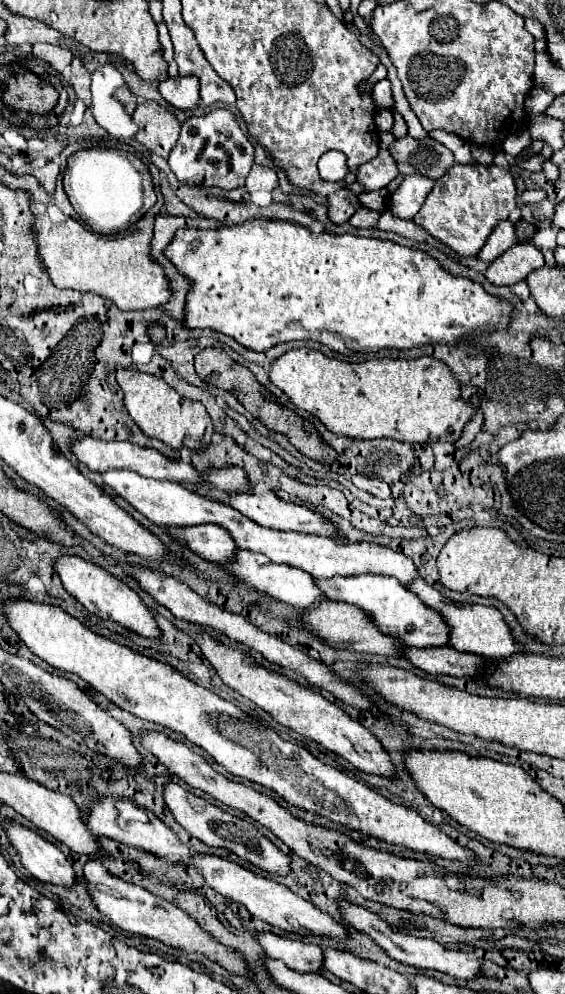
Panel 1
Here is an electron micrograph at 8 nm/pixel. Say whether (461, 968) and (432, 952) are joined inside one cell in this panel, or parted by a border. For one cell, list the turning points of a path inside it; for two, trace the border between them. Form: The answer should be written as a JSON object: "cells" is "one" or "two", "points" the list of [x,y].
{"cells":"one","points":[[461,971]]}

